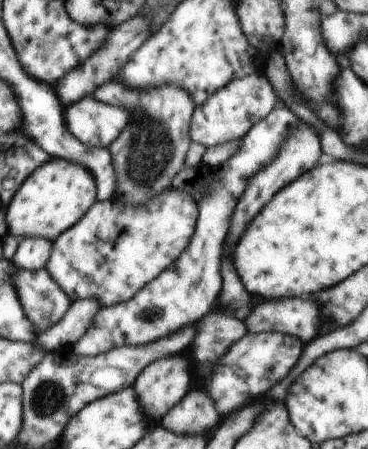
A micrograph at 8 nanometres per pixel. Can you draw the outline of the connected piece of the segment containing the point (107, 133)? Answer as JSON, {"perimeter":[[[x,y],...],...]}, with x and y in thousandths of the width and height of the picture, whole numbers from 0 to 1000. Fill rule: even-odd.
{"perimeter":[[[253,214],[185,234],[185,292],[223,318],[296,330],[353,272],[356,247],[277,229]]]}

